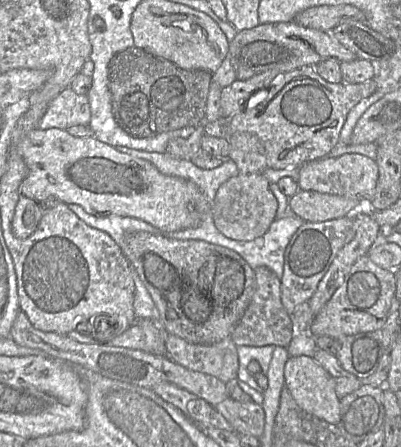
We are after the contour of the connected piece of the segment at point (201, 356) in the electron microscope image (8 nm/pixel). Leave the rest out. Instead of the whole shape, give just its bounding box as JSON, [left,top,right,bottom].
[166,334,237,383]

